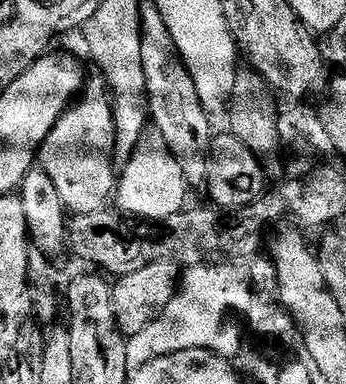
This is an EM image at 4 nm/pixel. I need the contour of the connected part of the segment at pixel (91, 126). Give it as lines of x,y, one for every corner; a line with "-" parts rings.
87,79
80,95
44,138
36,157
37,163
52,178
64,206
74,214
103,211
116,192
116,173
112,153
116,146
114,101
106,81

